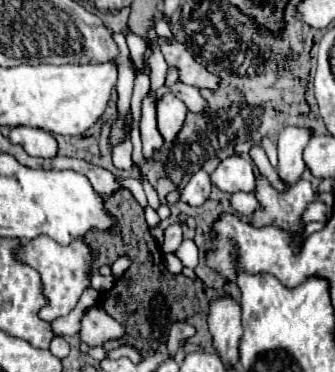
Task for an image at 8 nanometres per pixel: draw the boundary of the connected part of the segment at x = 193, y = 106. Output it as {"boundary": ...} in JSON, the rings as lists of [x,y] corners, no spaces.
{"boundary":[[[177,81],[173,85],[173,93],[179,95],[179,99],[187,105],[187,109],[191,113],[203,113],[203,109],[207,109],[207,101],[203,101],[203,95],[199,93],[199,89],[195,89],[191,85],[185,85],[185,83]]]}

